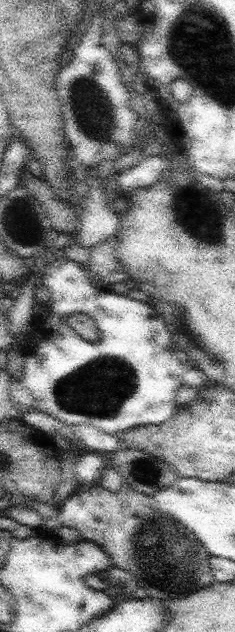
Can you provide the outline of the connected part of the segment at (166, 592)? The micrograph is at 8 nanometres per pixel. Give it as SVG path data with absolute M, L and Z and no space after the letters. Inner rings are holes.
M125 484L116 492L112 489L97 487L79 487L58 506L59 514L44 520L40 532L58 529L62 526L78 530L80 539L93 541L101 545L112 558L113 565L129 571L136 577L138 585L146 589L158 601L181 599L192 595L195 591L214 583L215 577L211 572L211 553L204 549L201 541L189 529L178 523L172 516L158 511L152 496L142 494Z

